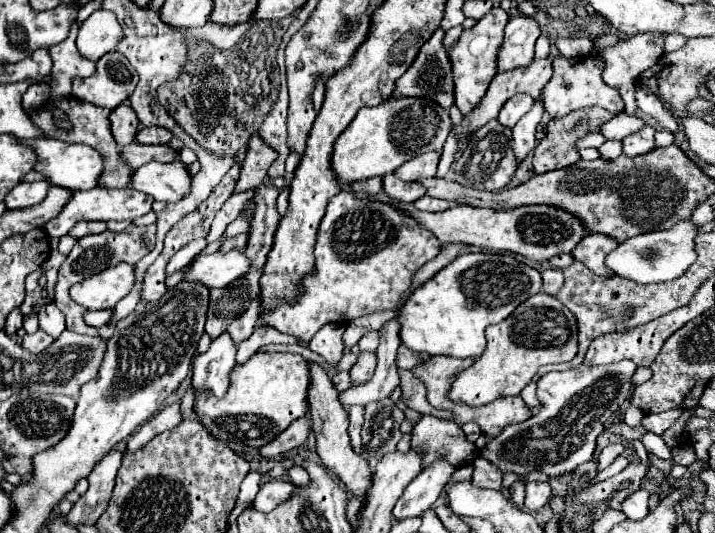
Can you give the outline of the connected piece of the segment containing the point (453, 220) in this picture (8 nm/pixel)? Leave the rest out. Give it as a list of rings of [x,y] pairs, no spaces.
[[[396,204],[408,212],[418,224],[428,228],[442,244],[462,242],[474,244],[486,250],[506,250],[522,254],[528,260],[546,262],[558,254],[570,254],[574,246],[590,232],[582,226],[580,218],[572,218],[570,212],[558,210],[558,206],[520,206],[514,210],[490,210],[476,206],[452,206],[446,212],[420,212],[412,204]]]

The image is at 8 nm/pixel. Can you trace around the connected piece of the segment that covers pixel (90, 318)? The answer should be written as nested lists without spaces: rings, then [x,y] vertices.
[[[98,310],[98,312],[88,312],[86,314],[86,322],[92,322],[96,328],[100,328],[100,332],[102,332],[102,336],[104,336],[104,332],[106,332],[106,328],[110,326],[110,322],[112,322],[112,310]]]

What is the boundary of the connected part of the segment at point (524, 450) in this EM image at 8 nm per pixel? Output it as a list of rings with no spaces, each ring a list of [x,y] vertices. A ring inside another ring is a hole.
[[[622,360],[606,366],[580,364],[566,372],[550,372],[542,376],[536,390],[542,406],[540,412],[526,422],[506,426],[500,436],[486,444],[482,456],[502,472],[526,474],[538,470],[550,478],[574,472],[580,464],[594,458],[596,438],[602,434],[604,424],[620,410],[620,404],[630,398],[630,376],[634,370],[634,362]]]

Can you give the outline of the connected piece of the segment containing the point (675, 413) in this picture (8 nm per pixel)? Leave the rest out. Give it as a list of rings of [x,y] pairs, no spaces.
[[[674,408],[674,410],[660,412],[660,414],[646,414],[642,422],[644,422],[644,428],[646,428],[646,430],[662,435],[682,414],[684,414],[682,408]]]

